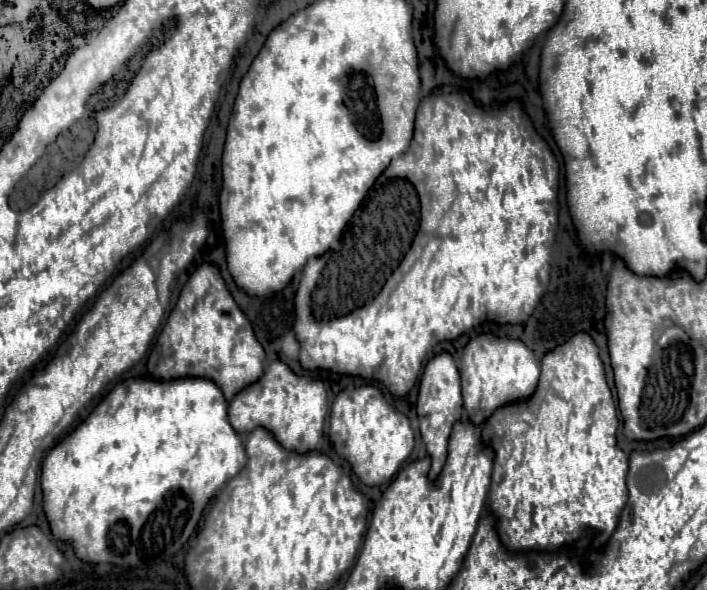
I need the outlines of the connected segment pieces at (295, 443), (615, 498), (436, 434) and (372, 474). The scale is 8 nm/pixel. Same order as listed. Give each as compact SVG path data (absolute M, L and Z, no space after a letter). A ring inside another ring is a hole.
M280 360L270 362L264 374L250 386L242 388L230 400L228 406L230 424L238 432L244 434L252 432L258 426L264 426L270 432L274 432L276 440L284 448L296 452L310 452L316 448L318 440L322 438L326 414L328 414L328 394L324 382L314 376L300 376Z
M576 332L564 344L560 344L544 354L540 380L530 398L504 404L492 412L488 426L484 430L484 440L496 450L496 458L494 458L494 470L492 470L492 486L490 486L486 504L498 520L496 528L498 528L502 544L506 544L508 550L512 550L512 552L526 552L526 550L556 552L558 548L562 548L566 544L574 544L574 540L578 540L578 536L584 536L590 528L594 528L594 532L602 532L602 536L610 536L610 532L614 532L614 524L618 522L618 512L626 504L626 474L628 474L628 456L624 454L622 448L618 448L618 440L616 440L618 426L620 426L618 406L612 398L612 390L606 380L606 372L604 372L604 364L600 360L598 346L588 332Z
M440 352L434 358L428 360L422 380L420 380L420 388L418 388L418 414L420 414L420 432L422 432L422 440L426 444L426 450L432 458L432 470L430 470L430 478L434 480L444 462L446 462L446 448L448 448L448 436L452 432L452 426L456 420L462 418L464 412L464 404L462 404L462 394L460 394L460 374L456 368L454 358L448 352Z
M372 384L338 392L330 410L330 440L364 484L384 484L392 480L414 448L414 432L408 416L394 410L384 392Z

